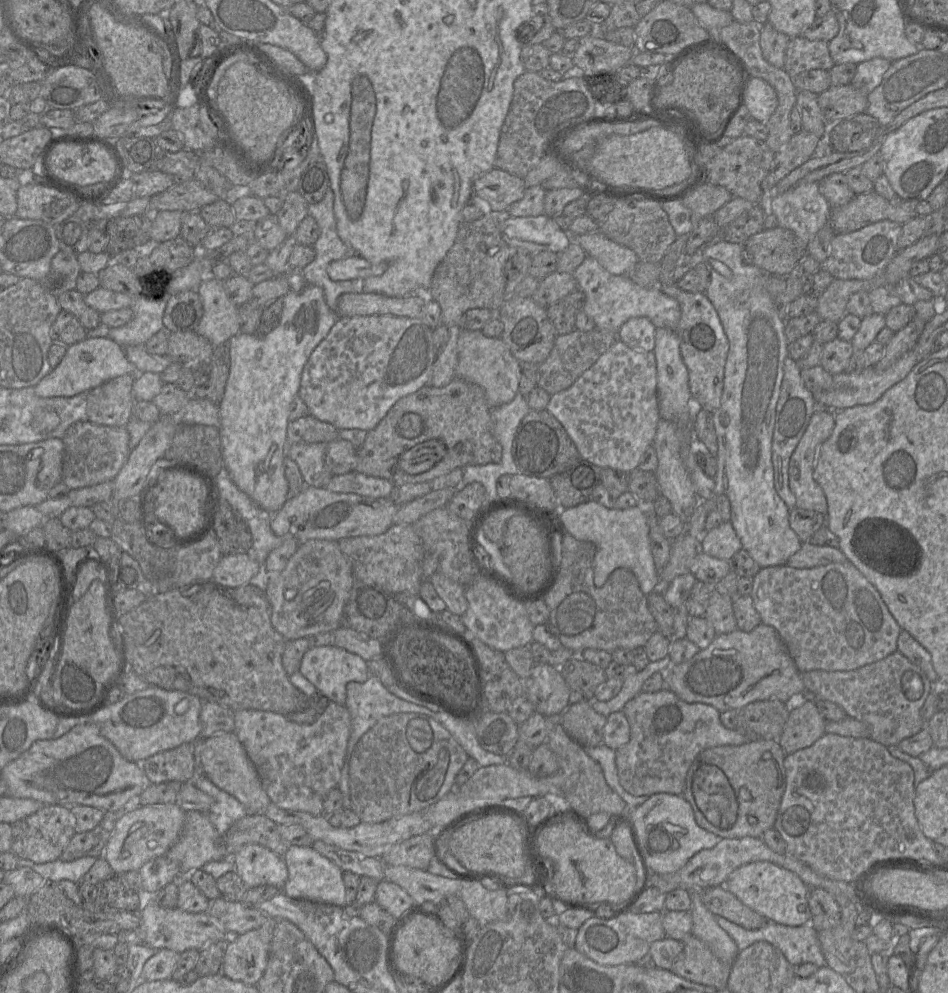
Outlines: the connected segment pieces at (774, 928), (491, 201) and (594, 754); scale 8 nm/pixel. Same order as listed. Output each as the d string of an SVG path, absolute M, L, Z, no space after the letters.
M714 915L714 919L718 925L731 936L736 943L739 952L755 942L765 941L779 949L788 962L793 966L803 963L812 963L818 967L827 966L826 960L821 951L817 931L811 925L787 926L778 924L774 921L768 921L767 924L760 929L747 930L719 915Z
M497 167L479 176L473 183L472 198L479 198L493 214L506 215L511 204L524 196L523 179Z
M604 743L596 747L584 747L584 749L586 754L601 766L607 784L627 803L630 812L649 798L649 796L633 796L621 786L616 766L616 750Z

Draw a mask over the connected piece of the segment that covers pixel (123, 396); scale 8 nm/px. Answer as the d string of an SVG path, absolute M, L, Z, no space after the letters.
M124 374L88 391L88 421L97 425L126 427L133 415L134 380L135 374Z

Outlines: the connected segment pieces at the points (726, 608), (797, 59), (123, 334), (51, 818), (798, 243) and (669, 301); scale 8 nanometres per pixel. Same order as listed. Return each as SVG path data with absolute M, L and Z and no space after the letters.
M712 589L704 617L712 624L717 635L737 629L733 611L733 598Z
M801 35L791 38L786 50L784 70L791 78L814 69L829 71L835 63L828 43L823 40L808 40Z
M166 293L158 299L147 299L141 294L135 297L129 307L133 312L132 320L123 326L109 328L107 337L123 349L127 346L144 345L164 328L163 314L171 296Z
M44 805L35 813L11 824L11 852L17 858L22 858L43 864L60 858L63 850L74 836L75 820L71 808L62 805Z
M780 226L764 229L750 236L744 247L752 255L753 264L766 274L772 275L790 275L806 255L806 244L791 230Z
M591 256L584 259L573 276L577 289L582 290L586 296L581 310L594 320L596 327L618 332L630 318L646 317L657 329L668 328L677 332L681 317L679 303L666 295L658 286L644 288L634 283L627 275L613 275Z

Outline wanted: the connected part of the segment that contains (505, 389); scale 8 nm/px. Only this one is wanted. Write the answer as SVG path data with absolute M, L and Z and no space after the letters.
M462 329L457 342L458 364L455 378L477 384L484 389L491 408L511 402L519 392L520 362L511 354L501 338L490 338L481 330Z

